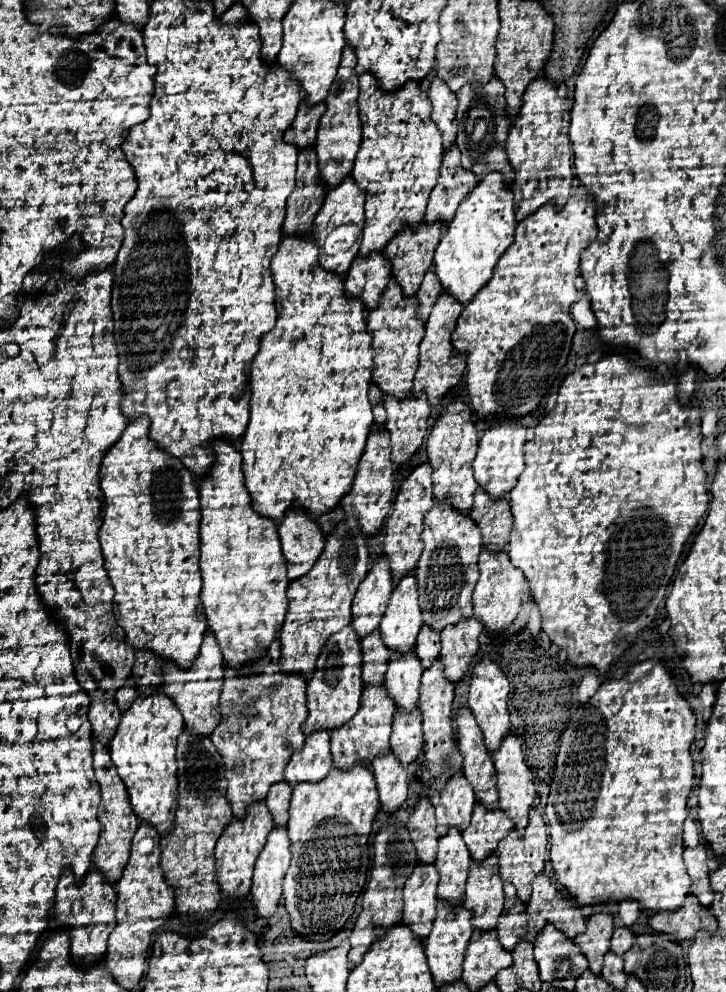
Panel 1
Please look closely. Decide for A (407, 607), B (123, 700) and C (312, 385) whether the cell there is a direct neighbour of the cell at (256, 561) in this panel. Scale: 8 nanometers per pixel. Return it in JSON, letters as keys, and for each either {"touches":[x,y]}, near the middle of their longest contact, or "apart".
{"A":"apart","B":"apart","C":{"touches":[249,492]}}

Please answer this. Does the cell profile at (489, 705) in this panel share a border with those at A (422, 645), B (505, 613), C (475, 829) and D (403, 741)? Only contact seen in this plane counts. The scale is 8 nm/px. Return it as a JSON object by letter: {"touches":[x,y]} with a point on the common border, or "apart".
{"A":"apart","B":"apart","C":"apart","D":"apart"}

